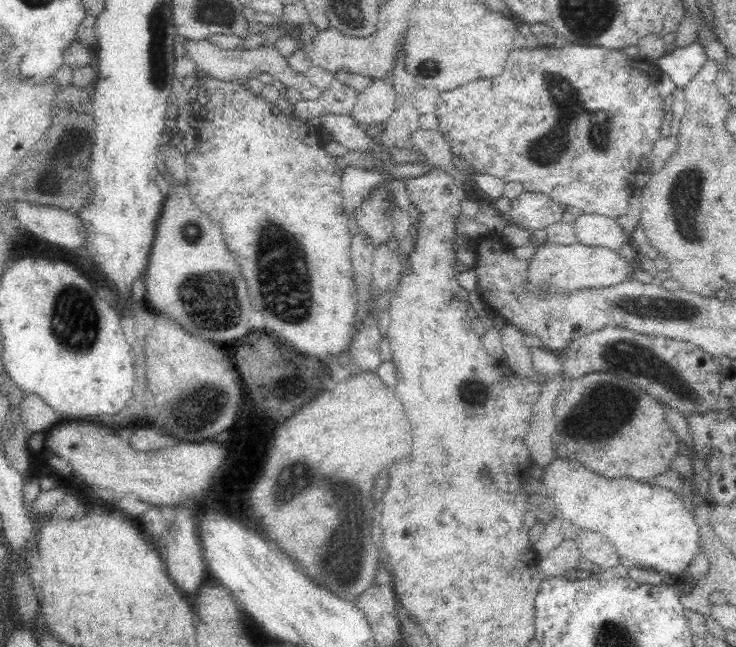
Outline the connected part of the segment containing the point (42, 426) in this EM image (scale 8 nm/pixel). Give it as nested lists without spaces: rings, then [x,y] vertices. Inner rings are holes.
[[[28,394],[19,407],[20,422],[23,422],[28,432],[48,431],[58,420],[56,413],[36,394]]]

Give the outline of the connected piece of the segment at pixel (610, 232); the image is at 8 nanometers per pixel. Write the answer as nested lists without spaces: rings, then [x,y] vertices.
[[[584,214],[575,219],[575,235],[578,242],[590,247],[606,247],[616,252],[620,251],[623,244],[631,242],[630,236],[624,236],[615,219],[602,215]]]

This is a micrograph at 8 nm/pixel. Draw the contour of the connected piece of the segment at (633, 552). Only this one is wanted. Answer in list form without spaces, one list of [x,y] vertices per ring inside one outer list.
[[[554,458],[554,462],[538,470],[548,472],[544,484],[548,484],[548,492],[552,492],[552,500],[560,512],[572,524],[604,534],[620,556],[636,560],[642,566],[654,566],[654,570],[664,570],[667,574],[680,574],[702,551],[695,517],[684,501],[668,488],[650,486],[652,482],[638,482],[630,477],[604,480],[572,460]]]

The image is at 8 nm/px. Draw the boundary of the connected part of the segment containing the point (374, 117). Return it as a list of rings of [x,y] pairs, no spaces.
[[[390,74],[372,82],[357,95],[351,117],[365,131],[368,126],[388,120],[395,110],[397,92]]]

